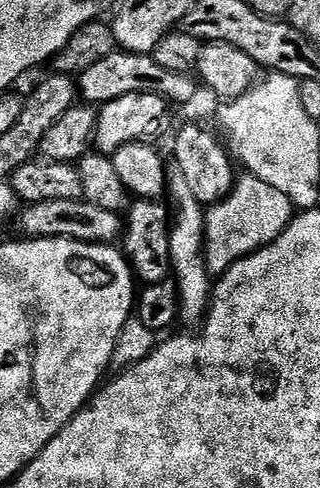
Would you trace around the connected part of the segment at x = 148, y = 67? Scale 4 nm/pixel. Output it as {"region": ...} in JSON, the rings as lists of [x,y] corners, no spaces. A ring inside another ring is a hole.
{"region":[[[116,51],[80,73],[79,97],[82,102],[100,107],[123,95],[142,93],[143,95],[159,95],[177,106],[196,99],[197,85],[199,87],[196,76],[179,71],[167,71],[167,67],[161,67],[159,63],[155,63],[155,59],[150,54]]]}

